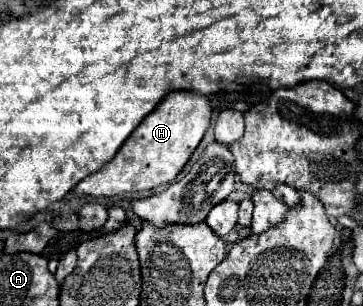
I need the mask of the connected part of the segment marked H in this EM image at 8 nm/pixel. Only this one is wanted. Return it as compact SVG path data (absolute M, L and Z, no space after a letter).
M171 92L141 124L131 132L127 142L117 150L103 170L81 180L73 194L77 196L117 196L129 192L153 190L175 180L175 176L189 162L211 122L211 104L205 96L195 92Z

